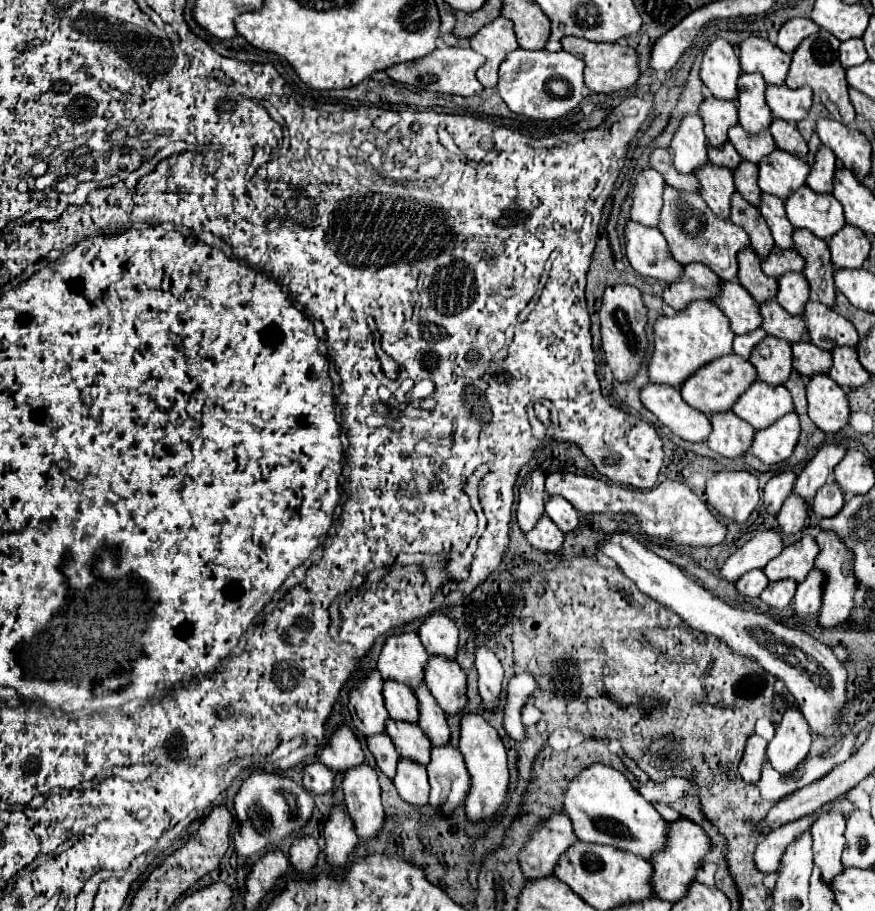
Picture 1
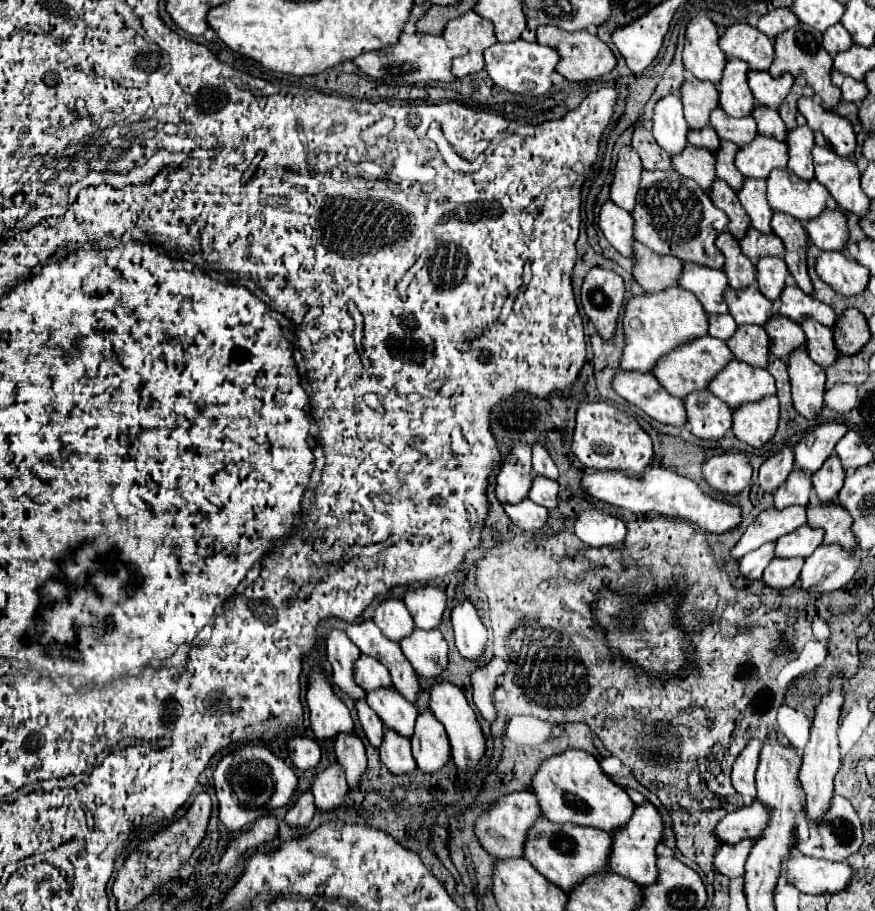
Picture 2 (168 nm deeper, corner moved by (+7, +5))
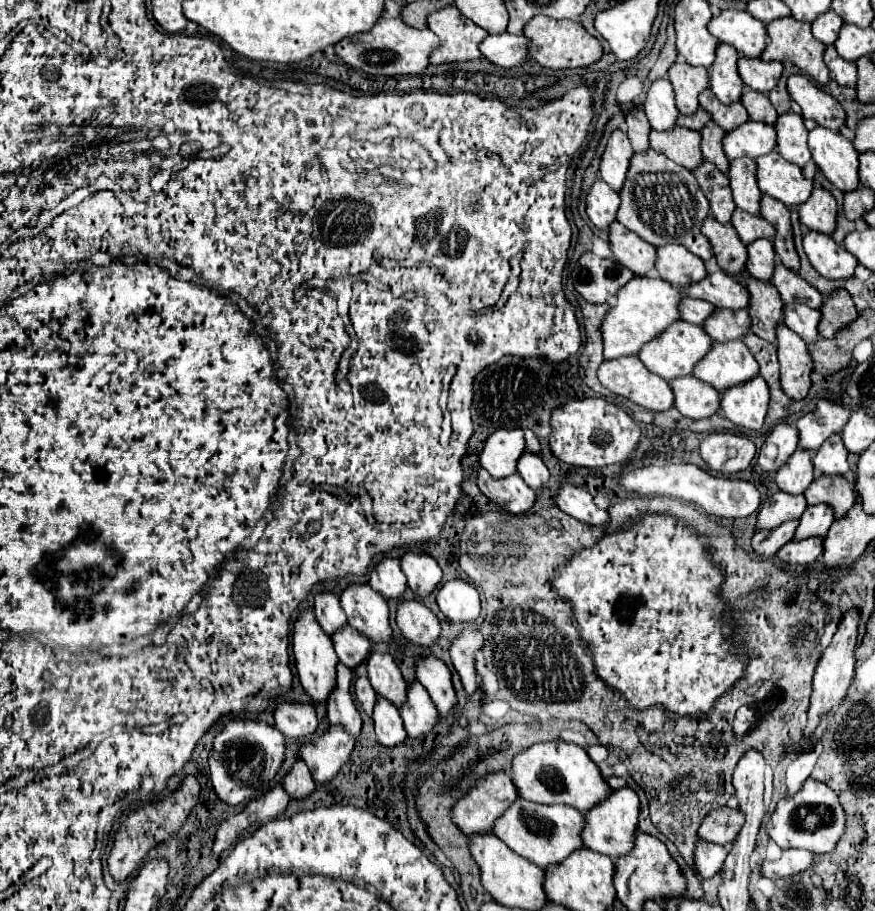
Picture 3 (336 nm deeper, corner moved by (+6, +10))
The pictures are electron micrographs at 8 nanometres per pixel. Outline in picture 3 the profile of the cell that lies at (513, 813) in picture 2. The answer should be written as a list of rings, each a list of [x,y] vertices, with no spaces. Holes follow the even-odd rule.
[[[491,773],[455,803],[453,821],[465,835],[491,833],[495,821],[517,797],[519,791],[507,773]]]

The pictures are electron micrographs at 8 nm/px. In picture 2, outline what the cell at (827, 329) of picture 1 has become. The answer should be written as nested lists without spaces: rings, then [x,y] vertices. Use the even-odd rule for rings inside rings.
[[[786,286],[782,290],[780,302],[782,302],[780,314],[798,322],[798,324],[804,318],[810,318],[810,320],[816,320],[828,328],[834,326],[834,320],[836,320],[834,310],[830,306],[826,306],[824,302],[818,302],[810,294],[804,294],[802,290],[798,290],[798,286]]]

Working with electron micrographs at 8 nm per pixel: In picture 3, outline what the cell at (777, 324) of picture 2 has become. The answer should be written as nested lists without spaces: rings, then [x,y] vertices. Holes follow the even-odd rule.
[[[749,277],[747,287],[751,289],[751,331],[765,339],[767,343],[775,343],[777,339],[777,327],[779,323],[783,323],[783,313],[785,313],[785,303],[779,297],[779,291],[765,281],[755,281],[753,277]]]

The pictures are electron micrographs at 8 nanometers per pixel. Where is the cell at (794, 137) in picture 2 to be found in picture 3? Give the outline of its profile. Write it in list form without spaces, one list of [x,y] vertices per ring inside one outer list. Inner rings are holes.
[[[793,111],[779,115],[775,129],[779,155],[789,163],[805,167],[811,161],[811,153],[807,149],[807,129],[803,125],[803,117]]]

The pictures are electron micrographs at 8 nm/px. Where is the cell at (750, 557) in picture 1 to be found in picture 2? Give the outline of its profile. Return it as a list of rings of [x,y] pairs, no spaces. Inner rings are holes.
[[[790,506],[786,510],[764,510],[742,534],[740,542],[732,548],[734,558],[742,558],[750,550],[756,550],[758,546],[778,540],[780,536],[800,528],[806,522],[806,508],[804,506]]]

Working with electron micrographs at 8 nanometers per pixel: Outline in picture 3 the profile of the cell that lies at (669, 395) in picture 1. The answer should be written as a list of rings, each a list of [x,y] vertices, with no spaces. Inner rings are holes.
[[[639,357],[603,361],[597,369],[597,377],[609,391],[627,397],[649,411],[669,411],[675,405],[669,383],[645,369]]]

